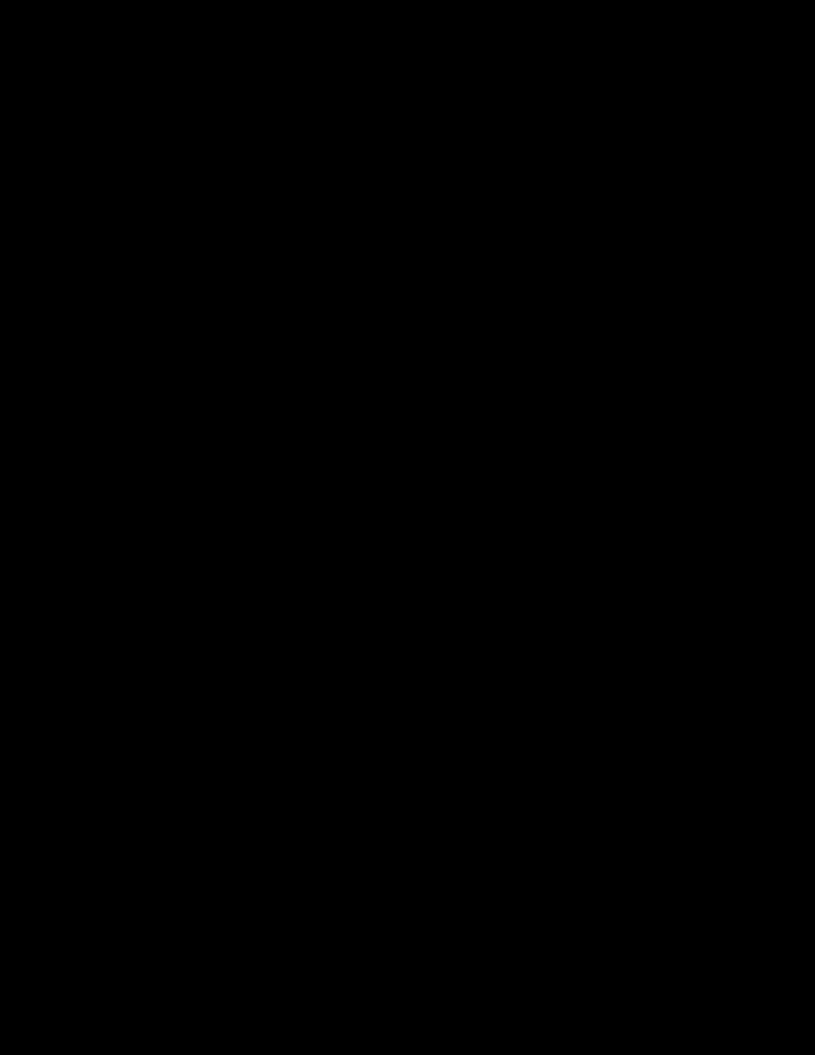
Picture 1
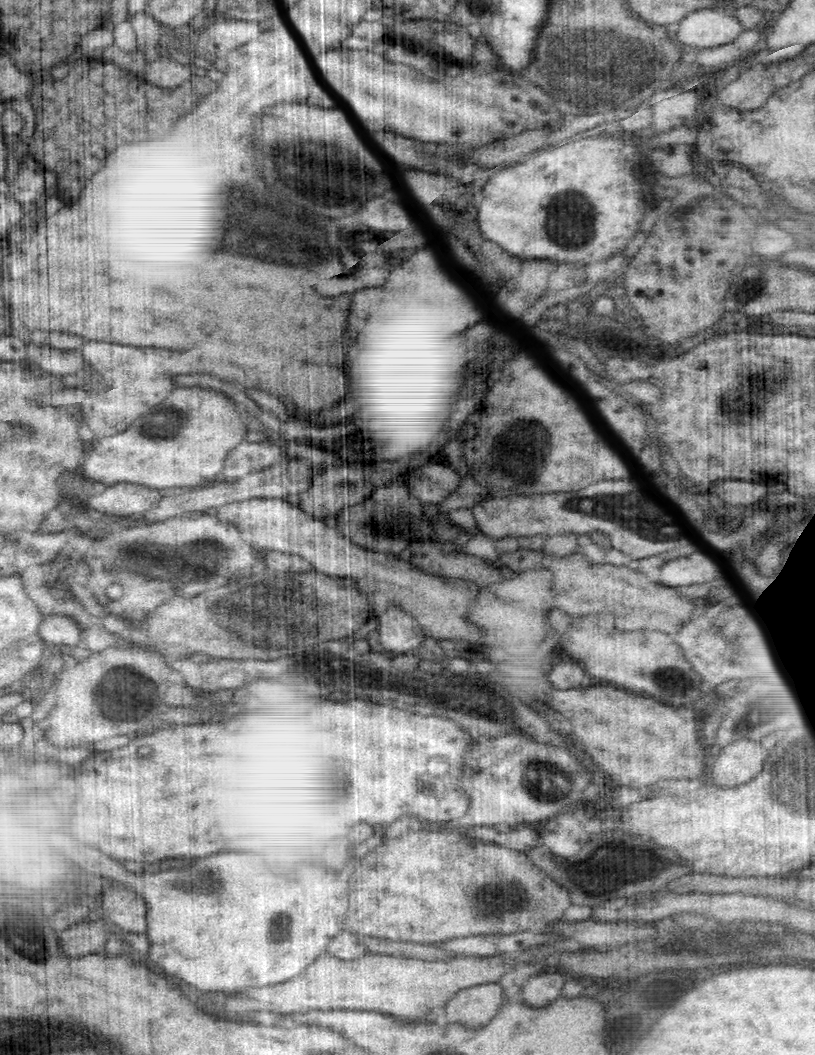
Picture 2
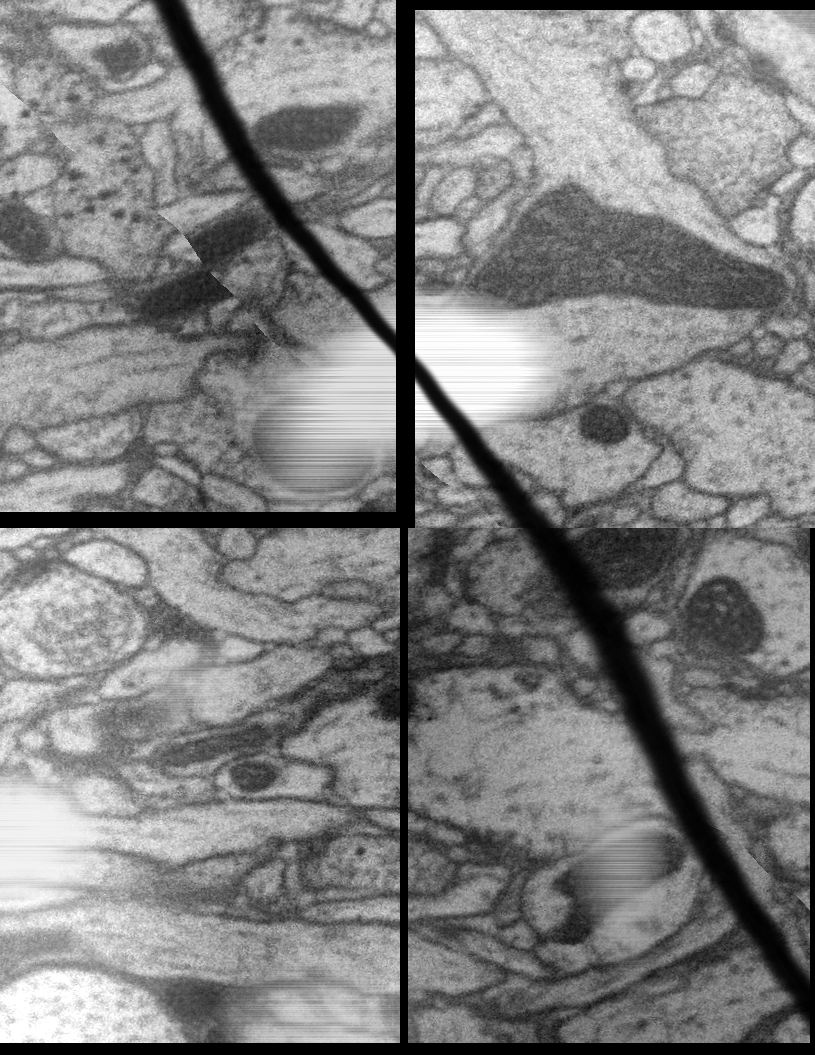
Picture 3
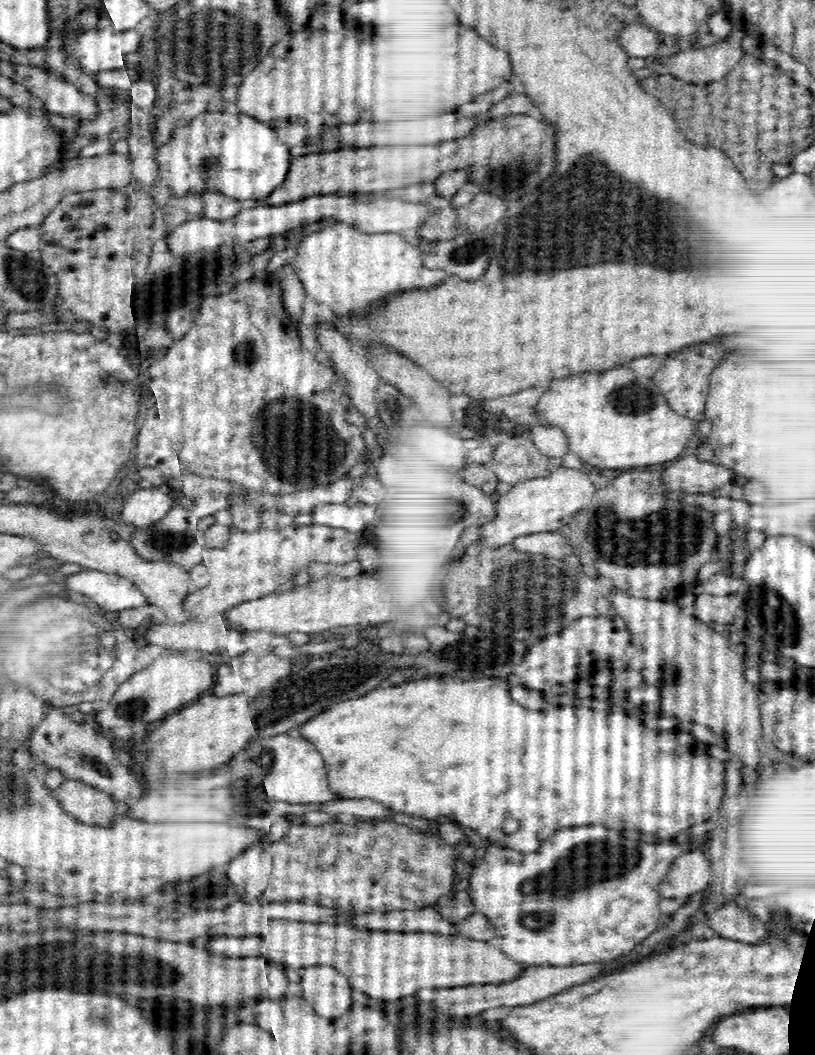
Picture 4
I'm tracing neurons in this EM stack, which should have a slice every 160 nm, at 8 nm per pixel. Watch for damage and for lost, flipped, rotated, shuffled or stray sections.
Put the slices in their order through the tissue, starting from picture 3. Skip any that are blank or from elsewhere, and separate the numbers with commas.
3, 4, 2

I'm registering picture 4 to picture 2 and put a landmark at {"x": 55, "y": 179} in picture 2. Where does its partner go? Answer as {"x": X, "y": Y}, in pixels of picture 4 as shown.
{"x": 783, "y": 178}

